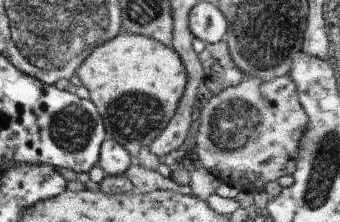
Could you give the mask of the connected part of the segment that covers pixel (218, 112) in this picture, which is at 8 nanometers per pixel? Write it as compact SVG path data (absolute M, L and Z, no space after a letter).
M288 74L267 82L260 81L257 77L244 77L235 86L208 96L199 110L201 116L194 149L201 166L214 174L220 182L253 193L263 191L266 184L276 182L282 175L291 175L296 169L299 143L306 129L307 117L298 103L295 85Z

